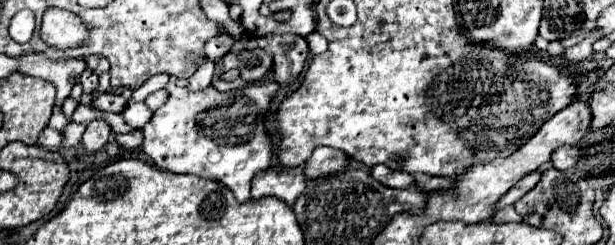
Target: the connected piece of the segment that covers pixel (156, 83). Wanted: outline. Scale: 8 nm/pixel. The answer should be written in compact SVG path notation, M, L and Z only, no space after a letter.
M161 73L161 75L153 75L153 77L149 77L137 91L133 91L133 101L145 101L145 97L149 95L149 93L153 93L153 91L157 91L157 89L163 89L165 85L167 85L167 81L169 81L169 75L165 75L165 73Z

